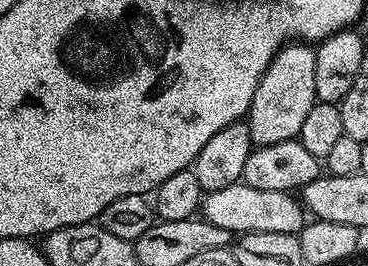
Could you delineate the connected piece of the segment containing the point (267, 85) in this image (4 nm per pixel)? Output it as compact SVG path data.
M290 41L278 51L271 65L263 73L249 106L247 122L254 144L258 147L273 145L300 136L303 121L317 102L315 93L316 50L308 42Z

